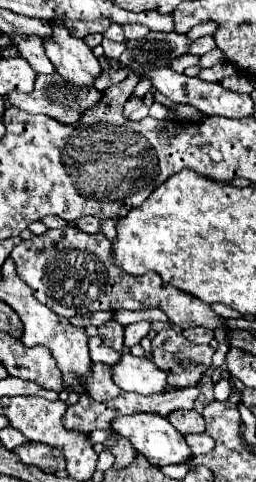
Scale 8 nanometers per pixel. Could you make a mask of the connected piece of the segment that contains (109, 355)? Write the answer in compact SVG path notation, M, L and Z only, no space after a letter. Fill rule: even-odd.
M99 337L89 339L89 351L91 351L93 363L105 363L111 367L111 365L117 365L121 361L121 353L107 347Z

